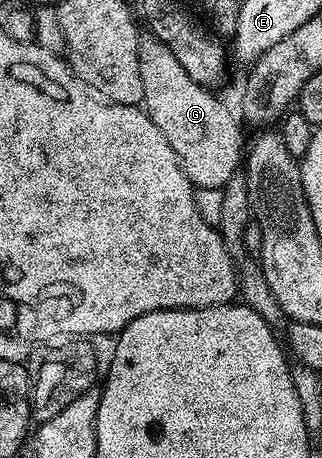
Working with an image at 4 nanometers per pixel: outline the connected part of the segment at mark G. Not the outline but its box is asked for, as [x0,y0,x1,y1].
[139,36,244,189]

